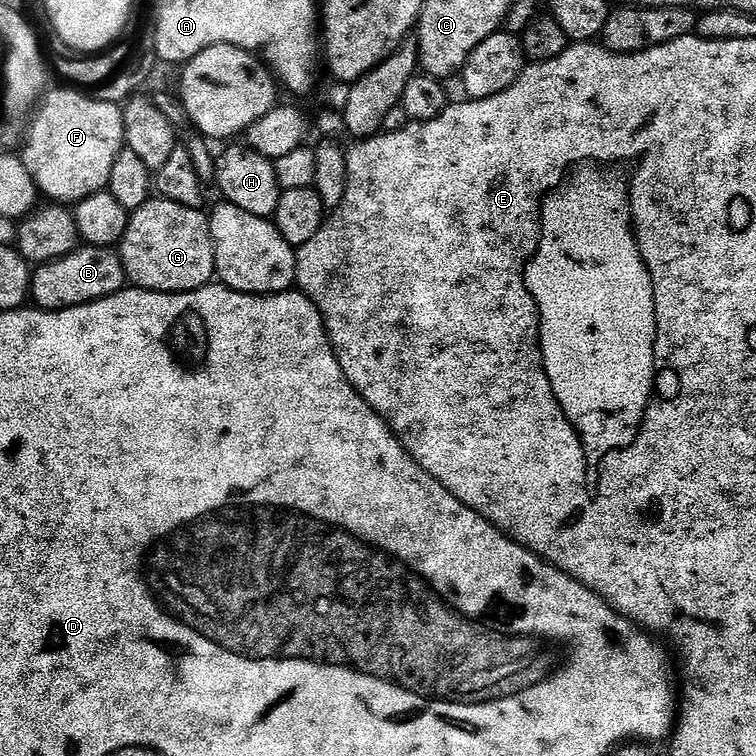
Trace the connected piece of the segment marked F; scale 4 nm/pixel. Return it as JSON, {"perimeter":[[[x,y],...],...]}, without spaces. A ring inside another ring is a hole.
{"perimeter":[[[72,86],[45,91],[30,123],[26,128],[28,141],[24,144],[22,159],[26,170],[30,170],[30,178],[34,178],[37,189],[44,192],[52,202],[79,202],[90,198],[90,194],[105,191],[110,182],[110,170],[114,170],[114,162],[118,162],[118,154],[123,152],[125,113],[121,105],[111,104],[108,100],[95,100],[87,96],[87,91],[77,90]]]}

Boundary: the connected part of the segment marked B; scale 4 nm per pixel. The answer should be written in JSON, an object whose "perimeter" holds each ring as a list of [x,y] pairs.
{"perimeter":[[[77,246],[70,254],[41,264],[33,271],[30,300],[35,307],[46,312],[61,312],[77,308],[103,296],[113,296],[125,287],[126,277],[122,258],[115,247],[93,248]]]}

